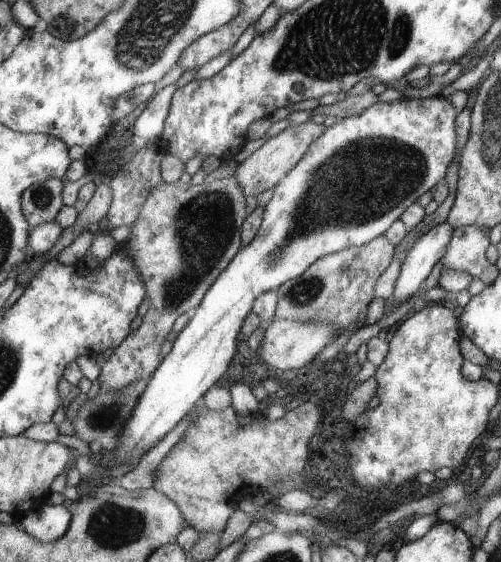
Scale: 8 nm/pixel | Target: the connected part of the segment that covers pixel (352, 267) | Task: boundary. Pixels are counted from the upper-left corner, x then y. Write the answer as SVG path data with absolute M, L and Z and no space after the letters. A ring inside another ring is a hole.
M383 234L366 245L349 247L319 258L301 276L276 289L279 300L273 319L326 321L338 327L339 335L345 330L352 330L354 334L366 326L367 306L373 300L375 282L389 268L395 250L396 246ZM361 320L363 324L358 324Z

